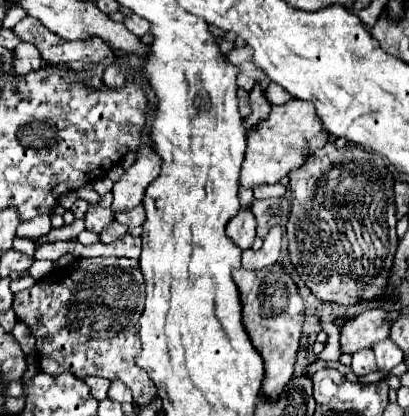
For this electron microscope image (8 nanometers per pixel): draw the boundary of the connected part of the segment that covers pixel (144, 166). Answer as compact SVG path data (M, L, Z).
M143 147L137 151L137 161L123 173L123 177L113 185L113 213L121 209L133 209L141 205L149 183L157 179L161 169L161 159L153 147Z

